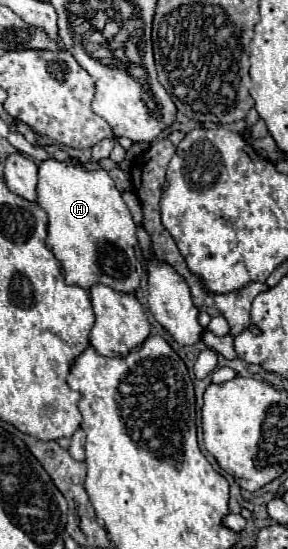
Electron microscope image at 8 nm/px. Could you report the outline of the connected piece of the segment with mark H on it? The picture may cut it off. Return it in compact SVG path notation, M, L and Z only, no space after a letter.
M45 159L39 163L37 205L47 213L47 247L63 265L67 285L89 289L95 283L135 293L143 273L143 257L135 223L105 169L89 171L79 159Z

